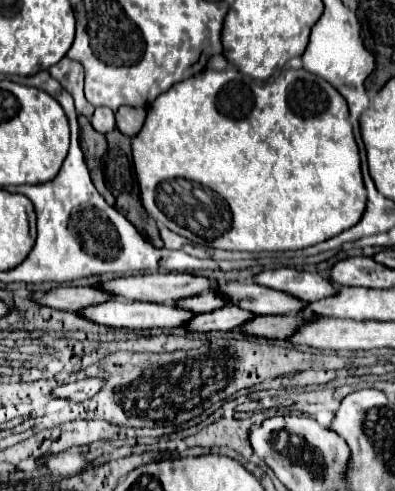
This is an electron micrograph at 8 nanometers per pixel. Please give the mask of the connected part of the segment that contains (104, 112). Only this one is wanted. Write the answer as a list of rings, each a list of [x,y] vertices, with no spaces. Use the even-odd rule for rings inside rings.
[[[97,107],[93,117],[91,117],[91,125],[99,133],[109,133],[115,129],[115,113],[107,107]]]

